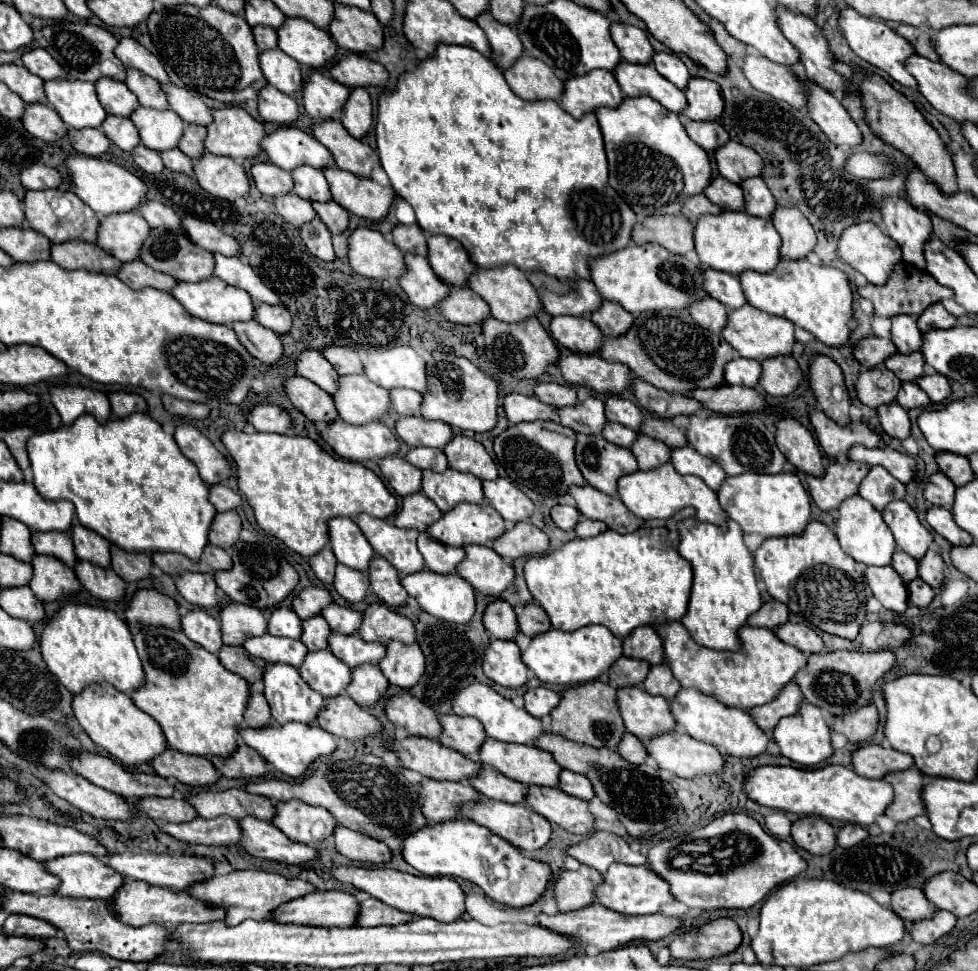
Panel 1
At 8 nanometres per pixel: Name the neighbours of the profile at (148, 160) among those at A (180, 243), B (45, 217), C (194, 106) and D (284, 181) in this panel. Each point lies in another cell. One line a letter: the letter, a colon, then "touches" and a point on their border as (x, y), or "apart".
A: apart
B: apart
C: apart
D: apart

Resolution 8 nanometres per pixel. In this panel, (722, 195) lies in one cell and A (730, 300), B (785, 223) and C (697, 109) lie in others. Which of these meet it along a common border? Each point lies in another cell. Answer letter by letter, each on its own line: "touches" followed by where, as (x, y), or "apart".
A: apart
B: apart
C: apart

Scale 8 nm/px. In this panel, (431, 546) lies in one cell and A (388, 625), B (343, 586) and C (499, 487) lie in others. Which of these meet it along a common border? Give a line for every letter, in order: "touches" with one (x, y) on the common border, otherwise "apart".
A: apart
B: apart
C: apart

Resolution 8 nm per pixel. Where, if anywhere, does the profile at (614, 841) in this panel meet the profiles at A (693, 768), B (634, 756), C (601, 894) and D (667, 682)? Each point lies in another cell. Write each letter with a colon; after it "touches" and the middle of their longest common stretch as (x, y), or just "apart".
A: apart
B: apart
C: touches (623, 863)
D: apart

